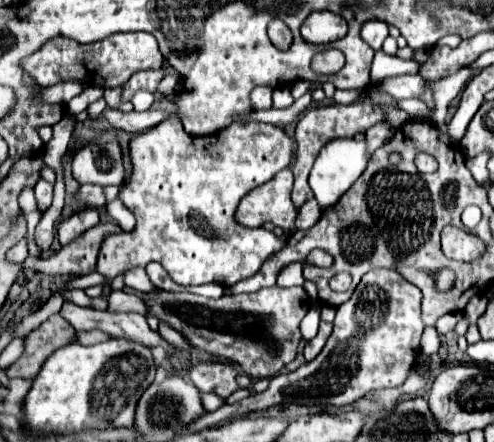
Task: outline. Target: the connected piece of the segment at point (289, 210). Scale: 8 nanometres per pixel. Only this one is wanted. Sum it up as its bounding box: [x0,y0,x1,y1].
[236,168,296,234]

